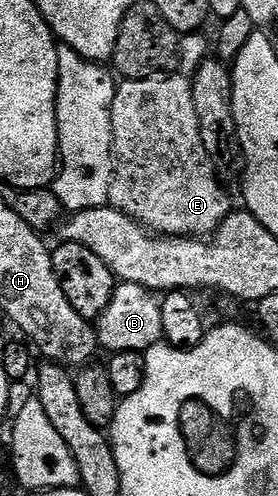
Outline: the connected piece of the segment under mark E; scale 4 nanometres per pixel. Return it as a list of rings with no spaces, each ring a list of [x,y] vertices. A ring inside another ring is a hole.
[[[182,73],[154,79],[127,79],[117,84],[112,101],[113,162],[116,166],[110,180],[109,206],[163,237],[209,237],[232,210],[230,195],[222,188],[214,172],[215,160],[202,140],[200,117],[196,117],[190,85],[191,80],[187,76],[185,79]]]

